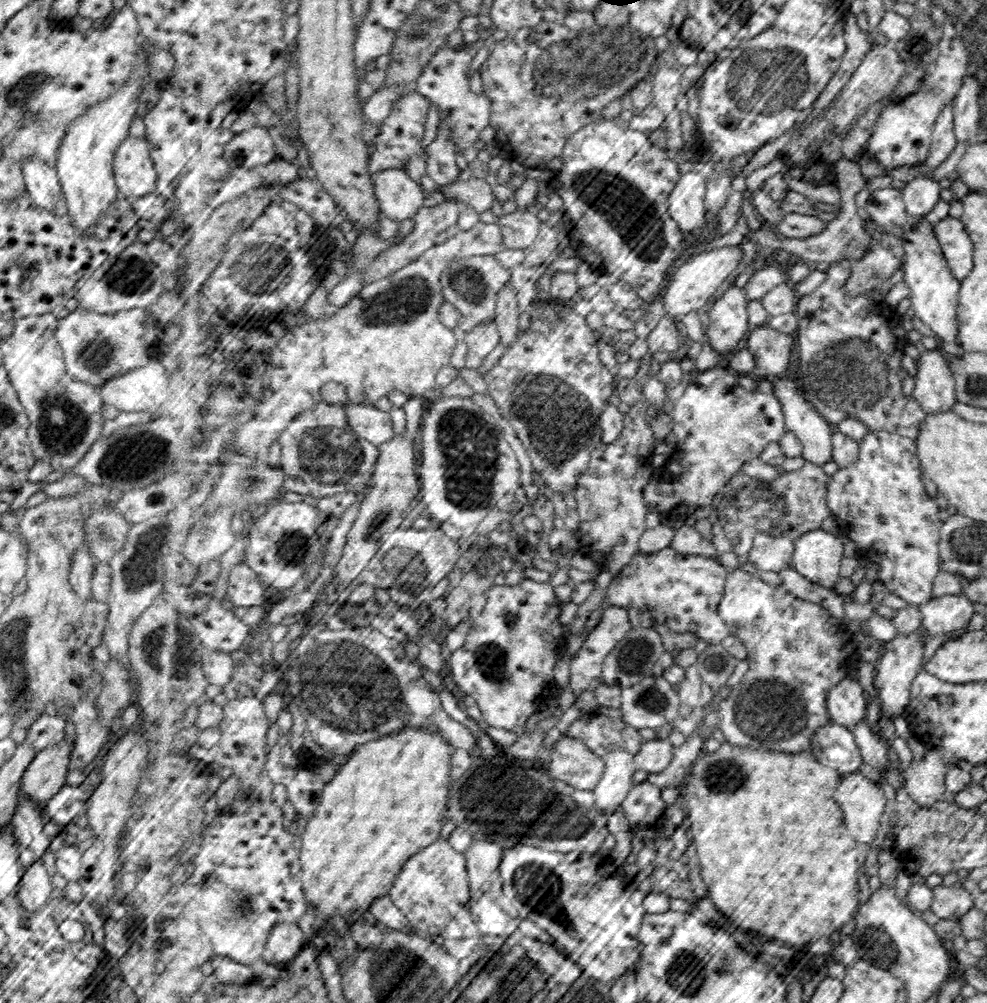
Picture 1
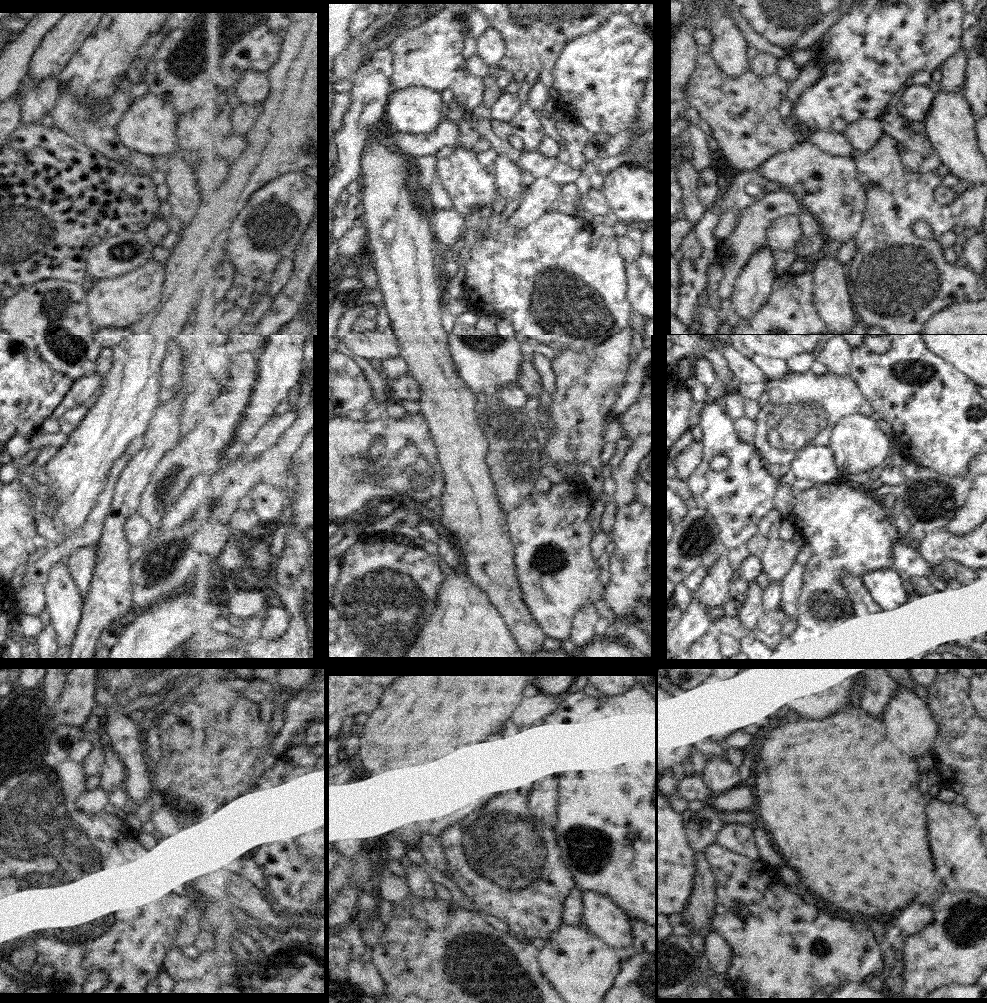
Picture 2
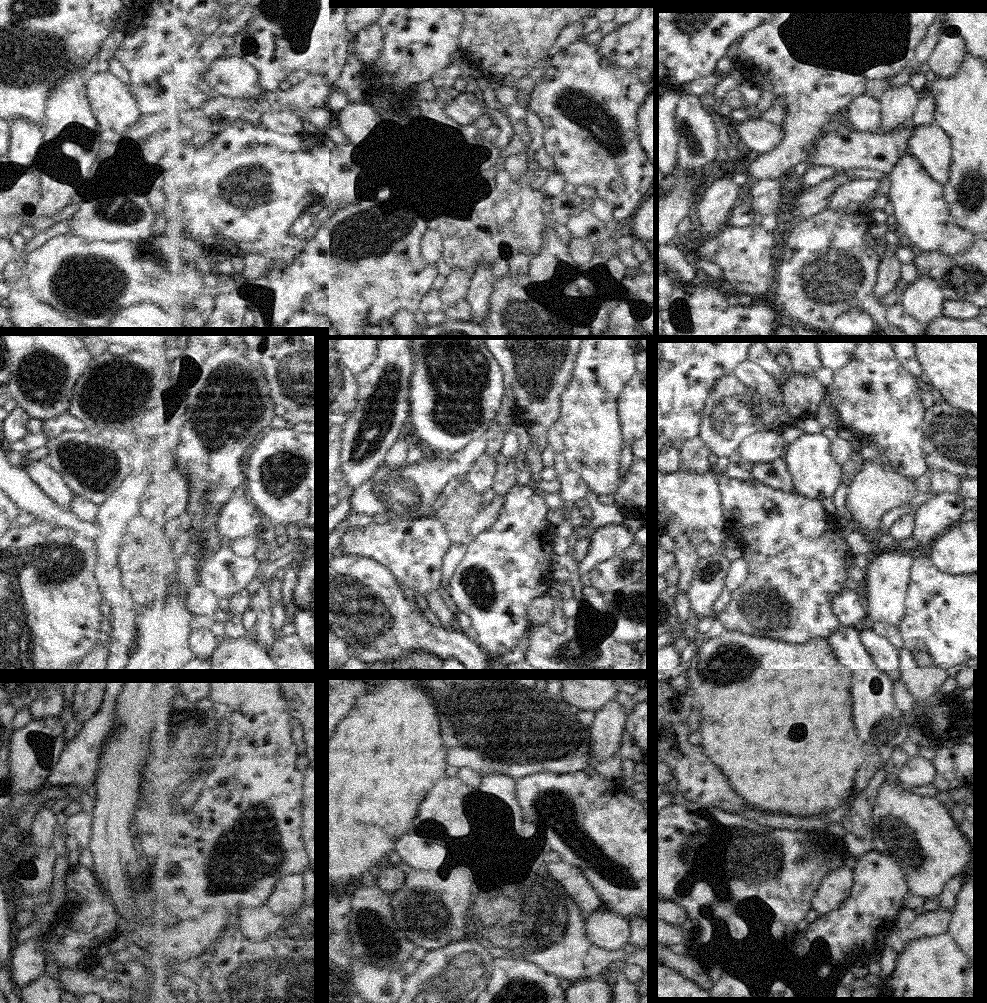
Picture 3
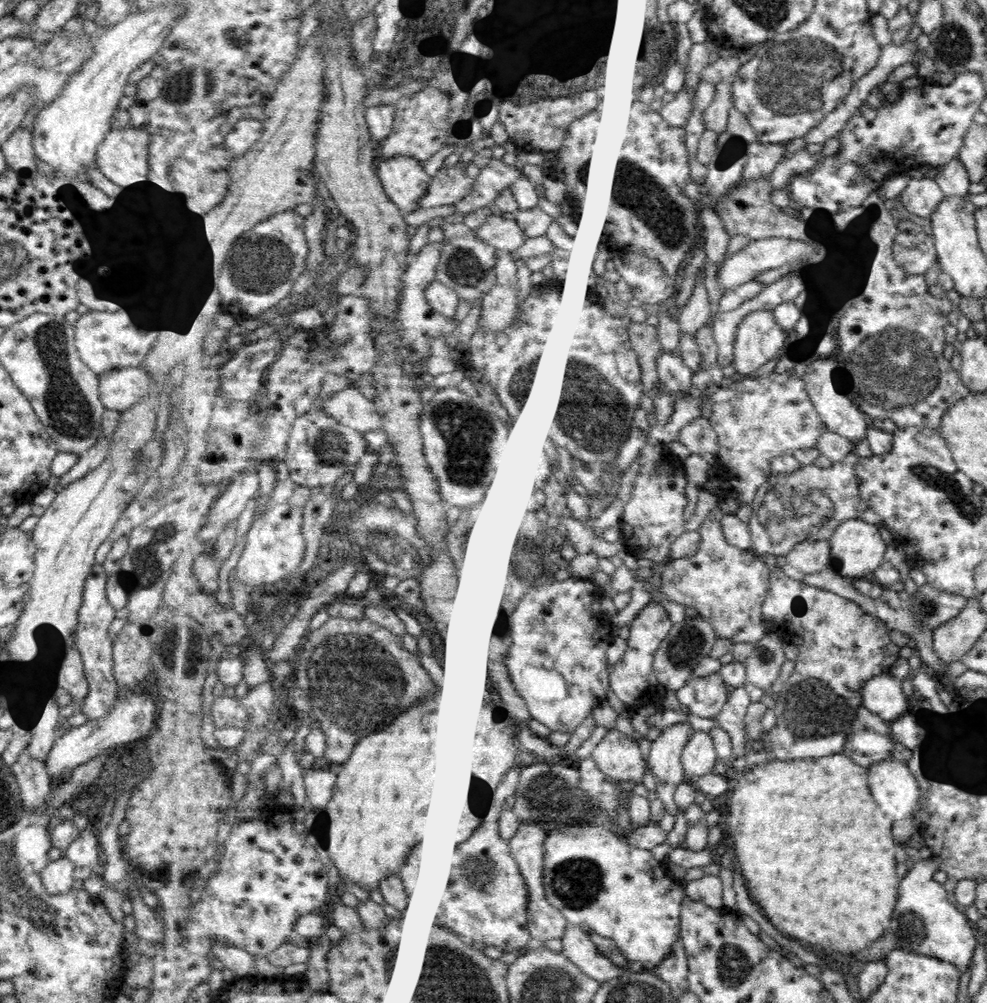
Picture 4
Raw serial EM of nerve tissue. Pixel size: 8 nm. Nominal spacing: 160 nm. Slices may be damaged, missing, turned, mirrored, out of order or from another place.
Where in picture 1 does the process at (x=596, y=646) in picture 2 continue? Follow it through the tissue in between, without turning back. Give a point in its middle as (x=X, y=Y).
(x=572, y=762)

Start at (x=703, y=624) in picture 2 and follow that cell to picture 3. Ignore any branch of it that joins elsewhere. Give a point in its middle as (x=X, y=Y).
(x=611, y=723)

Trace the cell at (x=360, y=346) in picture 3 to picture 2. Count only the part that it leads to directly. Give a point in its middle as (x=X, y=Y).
(x=369, y=337)

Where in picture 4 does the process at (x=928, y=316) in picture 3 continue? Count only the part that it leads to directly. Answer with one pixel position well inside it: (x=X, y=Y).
(x=980, y=371)

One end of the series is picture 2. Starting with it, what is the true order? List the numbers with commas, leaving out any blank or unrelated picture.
2, 4, 1, 3

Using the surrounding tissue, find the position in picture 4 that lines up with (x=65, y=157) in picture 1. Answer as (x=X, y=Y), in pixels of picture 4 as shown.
(x=54, y=153)

